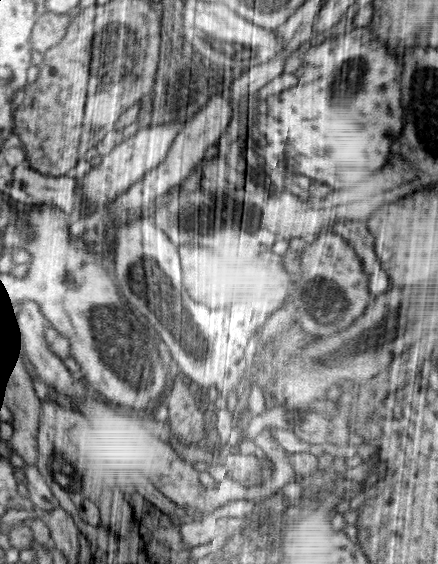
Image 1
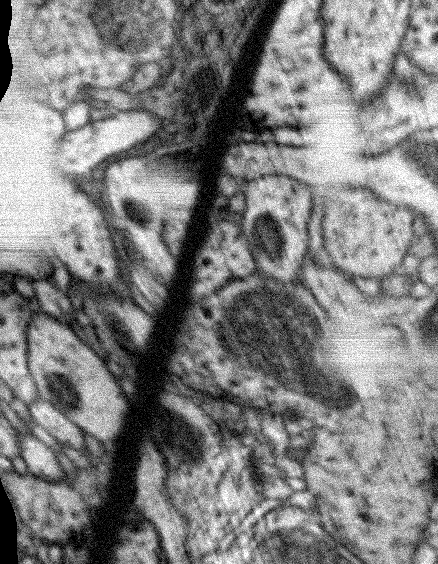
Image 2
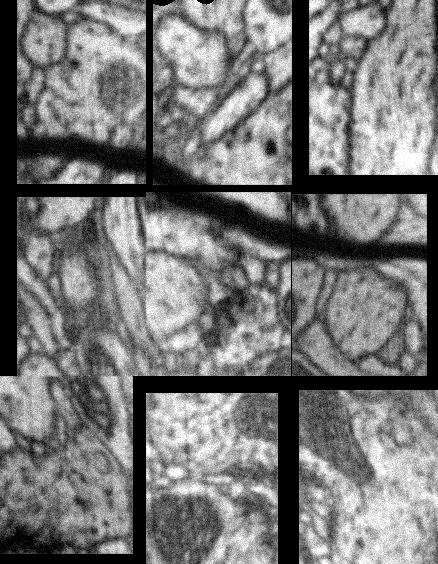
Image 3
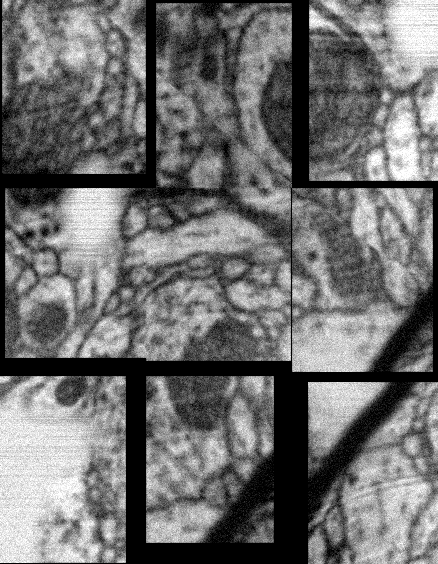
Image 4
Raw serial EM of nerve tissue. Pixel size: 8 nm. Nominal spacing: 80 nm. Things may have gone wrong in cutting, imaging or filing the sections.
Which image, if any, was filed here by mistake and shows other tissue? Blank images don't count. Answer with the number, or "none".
4

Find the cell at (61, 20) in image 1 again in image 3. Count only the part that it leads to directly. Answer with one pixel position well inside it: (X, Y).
(43, 41)

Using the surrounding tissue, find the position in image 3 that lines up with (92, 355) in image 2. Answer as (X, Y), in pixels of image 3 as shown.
(50, 376)

